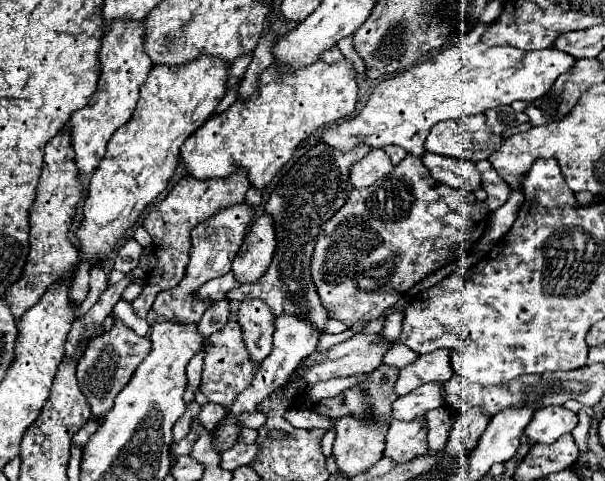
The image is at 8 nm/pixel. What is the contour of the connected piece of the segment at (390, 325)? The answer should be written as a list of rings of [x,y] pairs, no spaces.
[[[395,311],[395,313],[385,317],[385,325],[383,325],[381,335],[385,339],[389,339],[389,343],[395,343],[399,339],[399,335],[401,335],[401,321],[403,321],[403,311]]]

